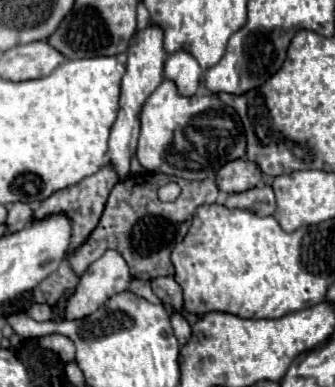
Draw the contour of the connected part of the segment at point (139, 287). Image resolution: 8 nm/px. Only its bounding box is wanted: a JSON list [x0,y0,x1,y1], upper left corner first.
[129,279,159,301]

